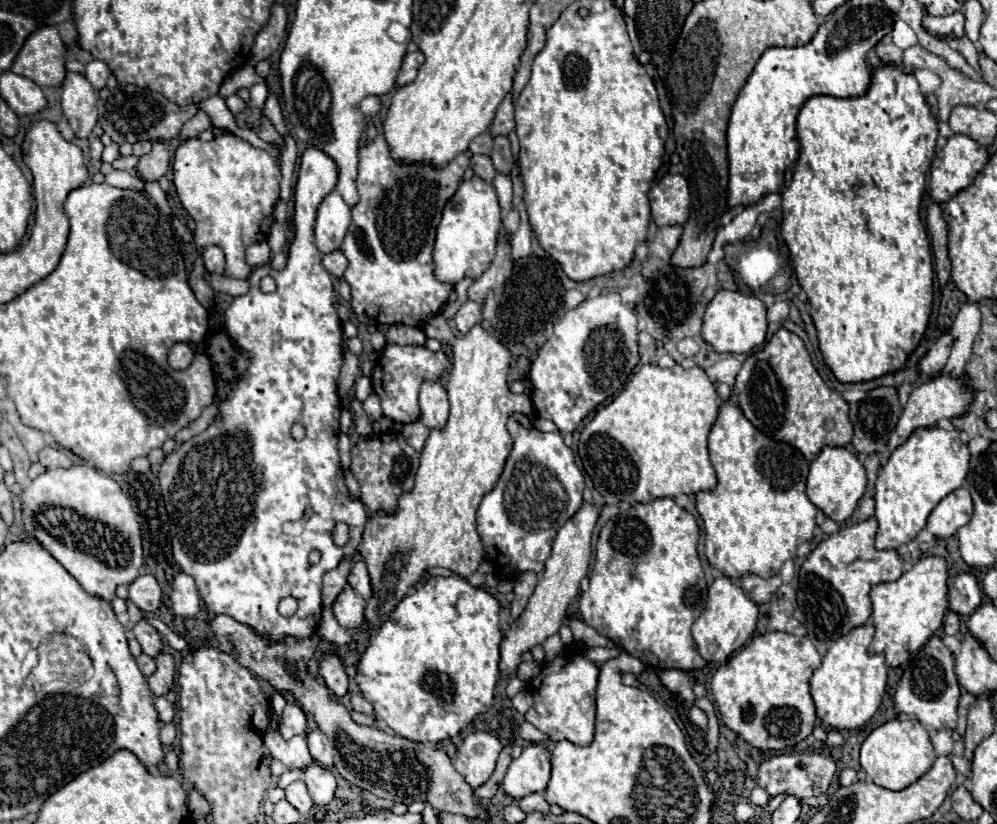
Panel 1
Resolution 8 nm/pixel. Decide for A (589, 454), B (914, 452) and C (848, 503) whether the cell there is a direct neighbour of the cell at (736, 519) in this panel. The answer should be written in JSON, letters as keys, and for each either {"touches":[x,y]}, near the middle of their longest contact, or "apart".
{"A":{"touches":[709,455]},"B":"apart","C":{"touches":[806,492]}}

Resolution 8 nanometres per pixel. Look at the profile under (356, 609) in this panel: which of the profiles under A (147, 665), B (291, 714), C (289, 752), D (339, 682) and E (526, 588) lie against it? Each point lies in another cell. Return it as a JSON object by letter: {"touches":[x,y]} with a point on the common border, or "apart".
{"A":"apart","B":"apart","C":"apart","D":"apart","E":"apart"}

